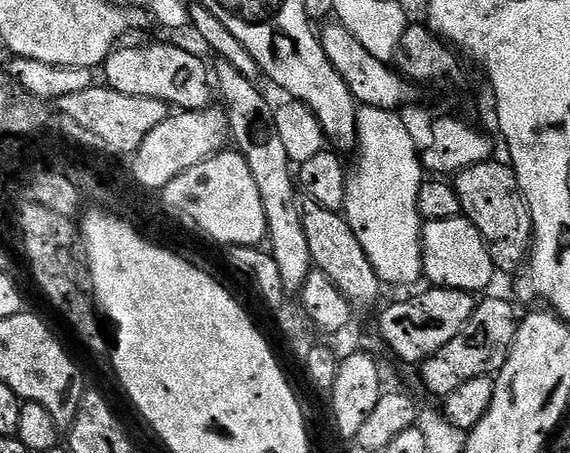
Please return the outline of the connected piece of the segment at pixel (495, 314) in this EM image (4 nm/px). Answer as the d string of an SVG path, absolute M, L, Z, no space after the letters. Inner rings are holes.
M489 295L489 300L481 299L476 305L476 313L470 318L468 325L463 328L438 354L434 354L423 364L419 365L418 372L424 379L424 388L432 396L443 398L454 394L458 386L470 382L470 378L483 376L495 377L496 373L506 366L506 358L512 349L516 337L518 315L516 308L508 300L500 296Z

